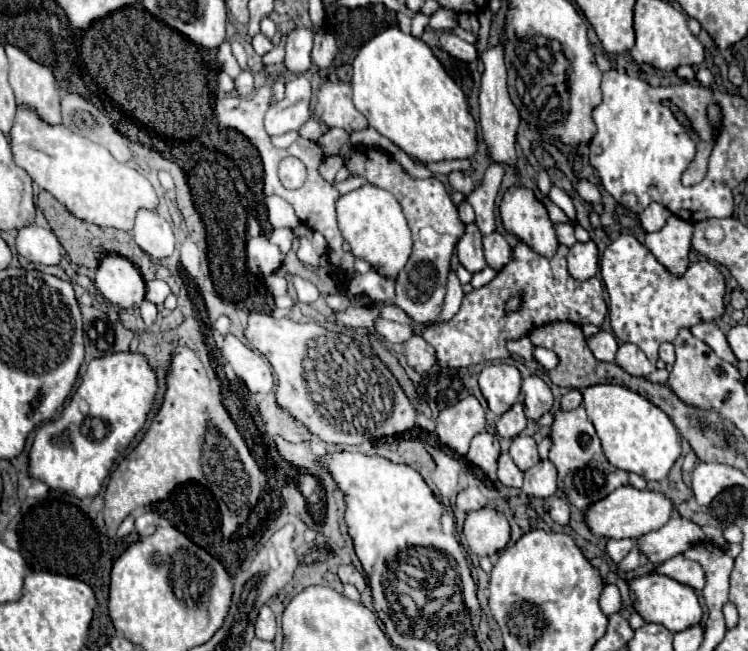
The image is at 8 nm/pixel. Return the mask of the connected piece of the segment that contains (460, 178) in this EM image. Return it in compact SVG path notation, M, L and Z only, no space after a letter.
M456 170L456 172L450 172L448 178L450 178L450 186L452 186L452 190L462 192L464 196L472 194L472 190L474 190L474 182L472 182L472 178L470 178L466 172L458 172L458 170Z

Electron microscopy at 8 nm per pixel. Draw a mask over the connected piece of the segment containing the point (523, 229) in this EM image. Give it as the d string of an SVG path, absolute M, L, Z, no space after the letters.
M512 186L512 188L508 188L508 192L504 194L504 200L500 204L500 216L502 216L502 222L504 222L506 230L512 232L514 236L518 236L522 242L526 242L538 254L548 256L548 258L552 254L556 254L558 236L556 236L554 222L550 220L544 204L536 198L534 190L526 188L526 186Z

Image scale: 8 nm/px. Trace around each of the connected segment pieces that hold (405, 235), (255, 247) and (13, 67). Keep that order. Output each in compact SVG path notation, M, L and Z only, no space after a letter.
M364 184L348 194L342 194L336 200L336 216L340 232L350 244L352 254L364 258L372 266L382 266L380 274L396 278L396 274L404 268L408 256L412 254L412 236L394 194L374 184Z
M254 236L248 240L248 266L254 274L270 276L280 268L282 252L276 244L272 244L266 236Z
M6 44L10 84L18 104L30 104L46 122L60 122L60 90L48 64L32 60L26 52Z

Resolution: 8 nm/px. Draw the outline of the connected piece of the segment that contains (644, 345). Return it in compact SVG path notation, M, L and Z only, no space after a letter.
M624 234L602 252L600 272L609 294L610 322L616 338L636 344L652 364L658 362L660 342L672 342L680 328L724 314L724 276L708 260L694 262L684 274L672 274L644 244Z

